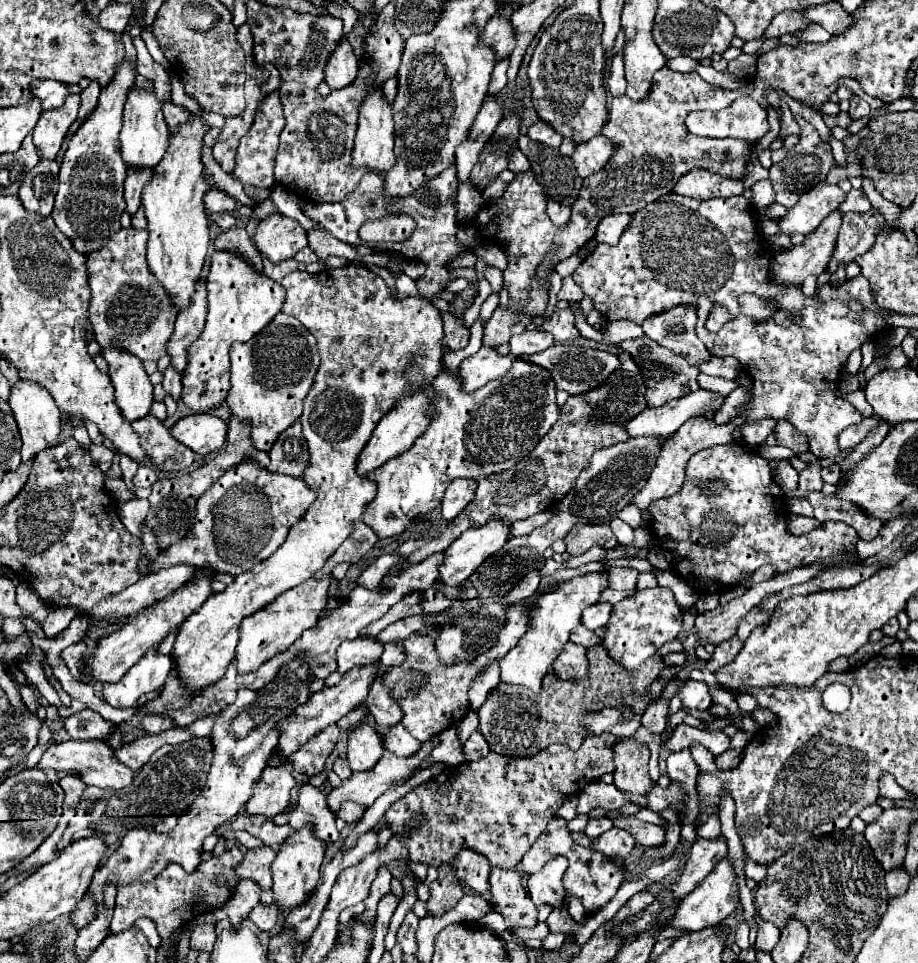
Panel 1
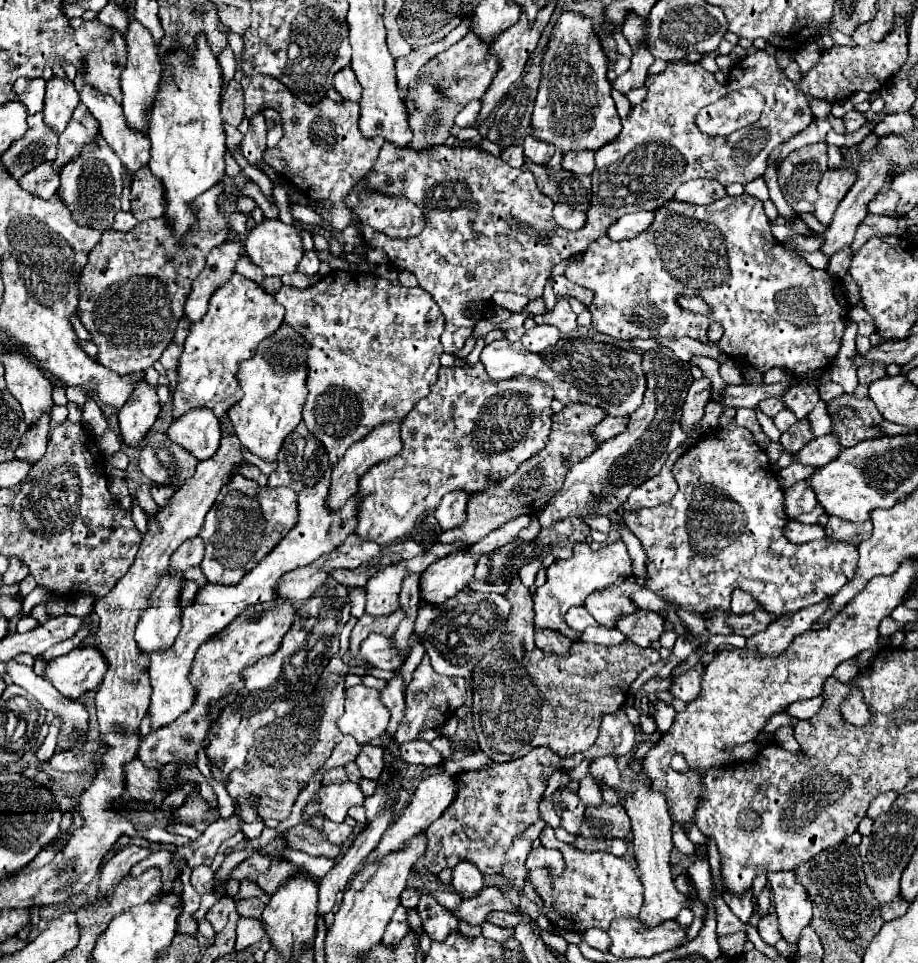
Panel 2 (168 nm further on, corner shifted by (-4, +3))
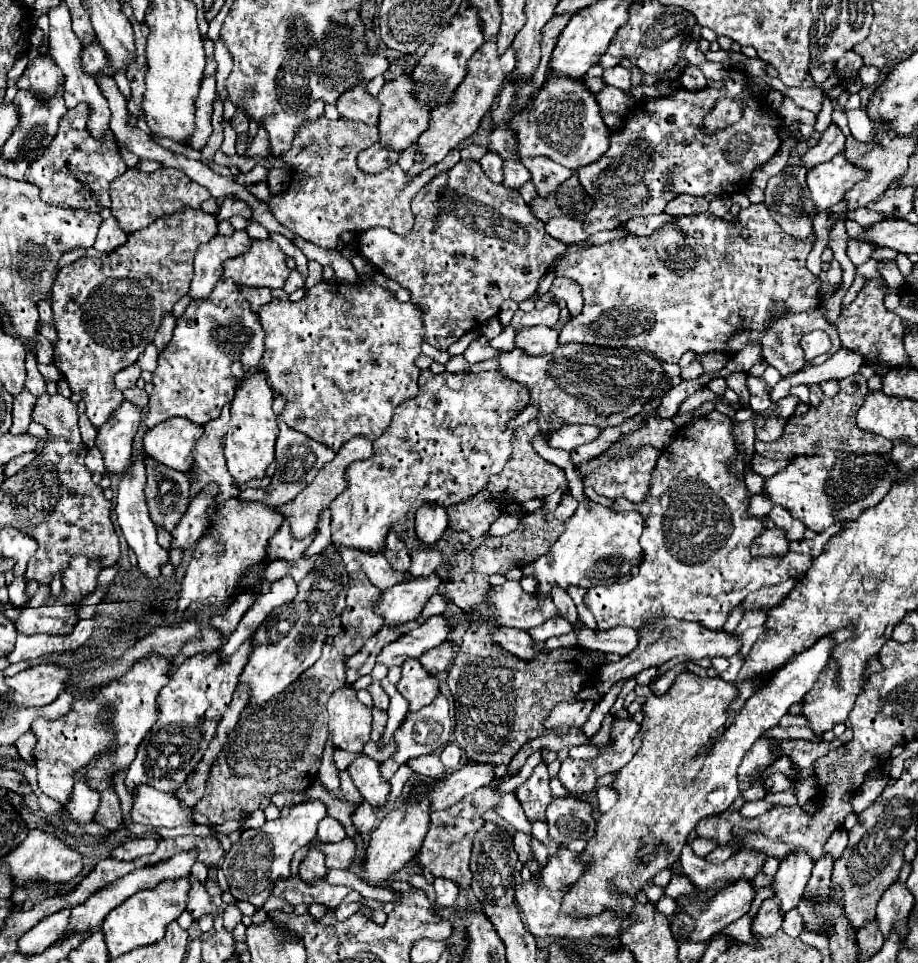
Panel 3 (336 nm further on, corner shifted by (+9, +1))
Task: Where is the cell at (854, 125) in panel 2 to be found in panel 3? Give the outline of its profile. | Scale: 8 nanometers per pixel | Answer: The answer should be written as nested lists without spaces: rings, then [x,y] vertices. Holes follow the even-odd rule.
[[[830,124],[826,128],[826,132],[822,134],[820,142],[816,144],[816,148],[808,150],[802,156],[802,162],[806,164],[806,168],[814,168],[816,164],[822,164],[826,160],[832,160],[832,156],[836,156],[838,152],[842,152],[844,142],[846,142],[846,138],[844,138],[842,130],[836,124]]]

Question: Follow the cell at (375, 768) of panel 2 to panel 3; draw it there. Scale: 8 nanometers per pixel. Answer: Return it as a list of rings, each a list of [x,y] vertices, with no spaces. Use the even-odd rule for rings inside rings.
[[[358,754],[356,760],[348,766],[348,774],[368,804],[380,806],[380,808],[386,804],[390,784],[382,780],[376,760],[372,760],[366,754]]]

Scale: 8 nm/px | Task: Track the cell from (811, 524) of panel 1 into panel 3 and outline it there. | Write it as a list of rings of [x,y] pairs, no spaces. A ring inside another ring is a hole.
[[[770,528],[766,530],[760,540],[754,542],[754,554],[758,556],[778,556],[782,552],[788,550],[788,538],[786,538],[786,532],[782,528]]]

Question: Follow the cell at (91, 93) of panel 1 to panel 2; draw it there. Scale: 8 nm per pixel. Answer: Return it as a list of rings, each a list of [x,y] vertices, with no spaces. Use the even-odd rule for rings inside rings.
[[[79,104],[73,112],[71,122],[67,124],[67,130],[59,136],[59,144],[57,144],[57,158],[55,158],[55,168],[61,172],[63,166],[67,162],[73,162],[85,144],[95,142],[95,138],[99,136],[99,122],[95,122],[95,118],[91,118],[91,112],[87,110],[87,106]]]

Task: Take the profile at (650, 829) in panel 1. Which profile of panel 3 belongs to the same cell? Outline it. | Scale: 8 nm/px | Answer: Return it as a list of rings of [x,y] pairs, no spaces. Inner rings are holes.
[[[556,798],[546,810],[550,838],[570,850],[582,852],[596,832],[596,808],[580,798]]]

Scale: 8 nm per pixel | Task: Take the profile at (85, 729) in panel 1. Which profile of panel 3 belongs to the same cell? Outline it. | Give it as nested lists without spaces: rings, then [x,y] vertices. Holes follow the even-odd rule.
[[[248,638],[230,658],[220,656],[220,650],[210,654],[196,654],[184,660],[184,664],[172,674],[170,682],[160,690],[160,712],[162,716],[154,724],[154,728],[144,736],[138,746],[138,754],[128,768],[126,786],[130,792],[138,784],[148,784],[164,792],[174,792],[186,774],[194,770],[194,766],[202,760],[210,740],[214,738],[216,726],[228,708],[232,694],[238,684],[238,676],[242,674],[250,654],[252,654],[252,638]]]

